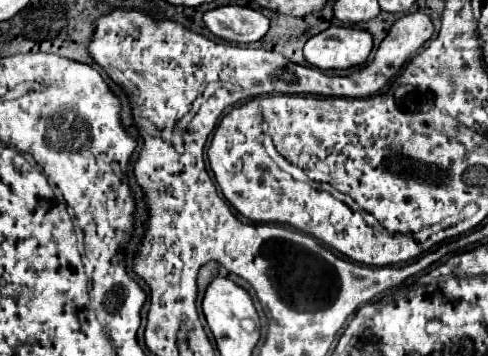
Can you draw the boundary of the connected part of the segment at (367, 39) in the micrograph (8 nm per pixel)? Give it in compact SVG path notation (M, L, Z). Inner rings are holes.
M331 26L305 44L305 60L319 70L345 70L367 60L373 38L355 26Z

